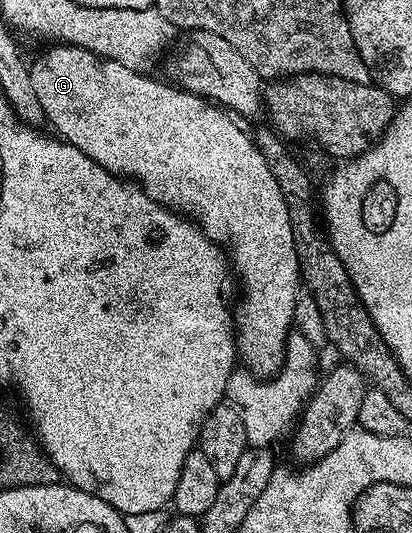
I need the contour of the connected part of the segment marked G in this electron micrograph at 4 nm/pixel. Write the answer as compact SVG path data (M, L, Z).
M51 47L37 60L32 60L29 68L31 89L35 89L35 97L39 97L47 123L66 143L87 153L91 161L112 175L138 184L161 206L192 219L206 237L227 249L232 274L234 271L241 278L241 304L237 311L235 307L237 358L244 370L257 377L276 375L285 364L285 342L294 326L301 263L297 260L286 202L261 148L232 123L234 120L220 106L210 100L180 90L168 82L160 83L152 79L152 74L132 71L127 69L127 65L119 65L119 61L104 59L102 55L82 47Z

